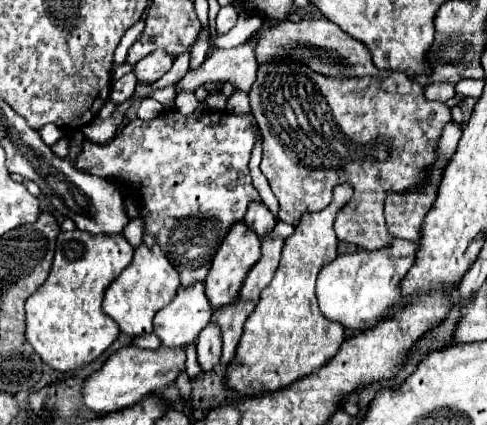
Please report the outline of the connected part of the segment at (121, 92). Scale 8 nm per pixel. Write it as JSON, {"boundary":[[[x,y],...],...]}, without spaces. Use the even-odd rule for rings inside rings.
{"boundary":[[[128,73],[121,80],[112,83],[110,100],[116,100],[116,104],[122,104],[128,100],[135,91],[137,80],[134,73]]]}

